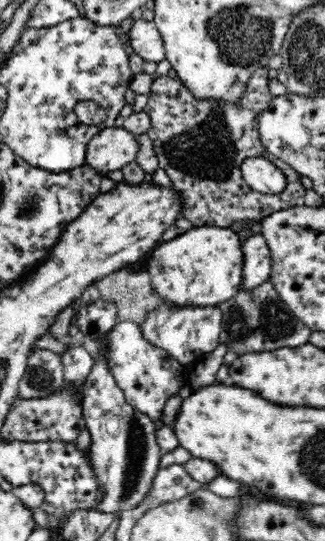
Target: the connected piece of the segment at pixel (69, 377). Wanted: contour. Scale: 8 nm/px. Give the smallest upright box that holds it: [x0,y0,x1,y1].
[61,345,94,409]

